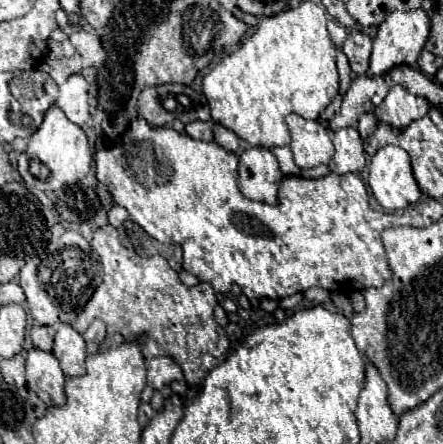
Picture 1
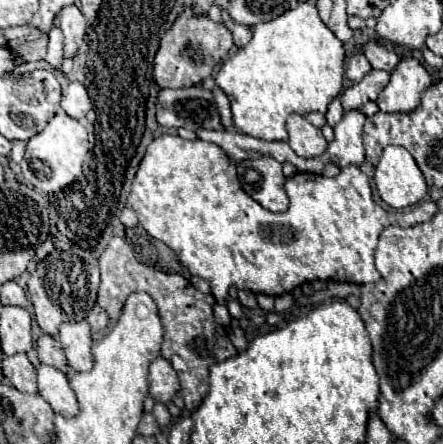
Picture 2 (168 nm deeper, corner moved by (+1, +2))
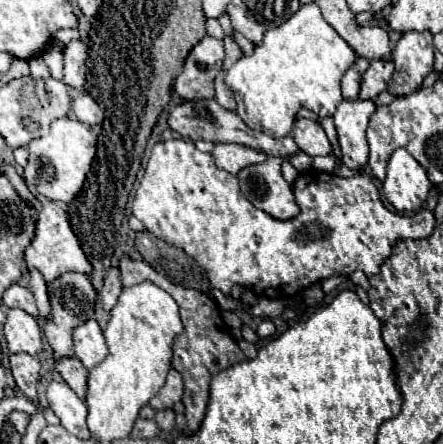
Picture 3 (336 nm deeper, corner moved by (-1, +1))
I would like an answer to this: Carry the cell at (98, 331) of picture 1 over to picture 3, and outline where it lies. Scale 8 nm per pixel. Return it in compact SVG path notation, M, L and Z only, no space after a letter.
M110 268L104 276L104 286L100 290L100 298L102 298L102 306L106 312L110 312L116 302L118 302L118 296L122 292L122 286L120 286L120 278L118 278L118 270L116 268Z

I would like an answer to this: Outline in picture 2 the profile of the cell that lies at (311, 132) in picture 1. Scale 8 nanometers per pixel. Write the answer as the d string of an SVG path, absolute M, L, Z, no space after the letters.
M292 113L286 121L286 129L290 133L288 145L300 157L316 157L326 151L326 139L318 127L314 127L306 117Z

